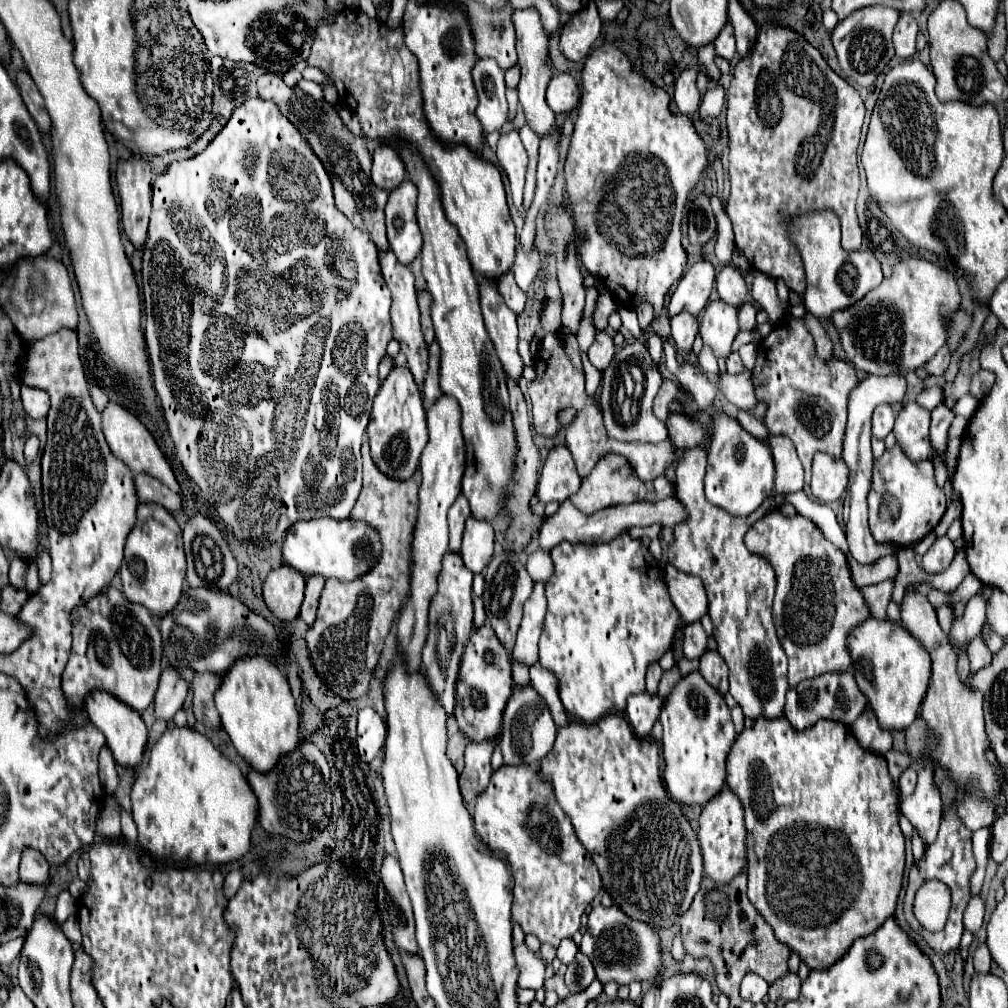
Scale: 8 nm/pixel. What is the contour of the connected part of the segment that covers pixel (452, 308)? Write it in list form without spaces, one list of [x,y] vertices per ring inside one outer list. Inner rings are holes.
[[[401,149],[401,157],[405,161],[409,179],[419,189],[417,221],[423,233],[421,261],[427,289],[433,295],[433,325],[437,341],[441,345],[441,389],[445,395],[457,399],[463,413],[461,427],[467,447],[467,465],[461,489],[471,503],[473,517],[481,521],[493,521],[499,515],[505,515],[519,449],[513,427],[513,413],[509,409],[505,371],[501,369],[501,361],[497,361],[497,353],[483,323],[479,309],[477,275],[467,259],[465,245],[457,229],[447,221],[443,213],[439,189],[417,153]]]

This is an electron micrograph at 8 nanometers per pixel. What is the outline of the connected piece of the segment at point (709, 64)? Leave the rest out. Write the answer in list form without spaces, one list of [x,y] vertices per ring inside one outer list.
[[[709,43],[709,45],[705,45],[705,47],[699,49],[699,59],[701,59],[703,67],[707,69],[707,73],[713,77],[713,81],[717,81],[717,79],[719,79],[719,69],[717,69],[715,63],[713,63],[713,59],[715,59],[713,43]]]

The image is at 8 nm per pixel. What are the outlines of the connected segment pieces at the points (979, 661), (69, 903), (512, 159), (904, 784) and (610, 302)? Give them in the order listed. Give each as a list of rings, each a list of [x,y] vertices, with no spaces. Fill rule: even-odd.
[[[975,637],[971,639],[969,643],[969,649],[967,649],[967,657],[971,661],[971,671],[977,673],[979,669],[985,669],[993,657],[993,653],[989,651],[987,643],[981,639],[981,637]]]
[[[61,893],[57,899],[57,909],[53,913],[53,919],[63,925],[71,915],[77,915],[79,907],[77,907],[77,899],[71,893]]]
[[[519,131],[503,133],[497,143],[497,159],[509,177],[513,205],[519,209],[523,205],[523,189],[525,189],[525,173],[527,173],[527,151],[521,143]]]
[[[915,769],[903,771],[903,775],[901,775],[901,779],[899,779],[901,795],[903,795],[903,797],[909,797],[909,793],[913,793],[913,789],[915,789],[915,783],[917,783],[917,773],[915,773]]]
[[[599,289],[597,307],[595,307],[595,313],[593,313],[597,331],[605,331],[605,329],[609,327],[609,317],[611,317],[611,313],[615,313],[615,311],[617,311],[617,301],[615,301],[615,297],[613,297],[607,289]]]

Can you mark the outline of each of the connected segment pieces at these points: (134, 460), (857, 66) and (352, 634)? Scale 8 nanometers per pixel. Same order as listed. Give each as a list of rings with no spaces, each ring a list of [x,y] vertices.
[[[109,403],[105,409],[103,409],[103,433],[105,433],[105,439],[107,439],[107,445],[111,449],[111,453],[119,459],[119,461],[125,461],[125,465],[129,465],[129,469],[137,475],[137,473],[149,473],[151,477],[161,477],[161,481],[165,485],[169,485],[169,489],[173,491],[181,491],[179,483],[177,483],[177,477],[171,469],[171,465],[167,463],[167,459],[163,457],[163,453],[159,451],[155,439],[151,437],[151,433],[145,429],[145,425],[133,417],[129,411],[125,411],[121,405],[117,403]]]
[[[867,7],[851,13],[845,21],[841,21],[831,33],[831,43],[835,47],[839,65],[843,69],[845,81],[853,85],[857,91],[869,91],[879,73],[887,69],[887,63],[893,59],[893,29],[899,21],[899,11],[891,7]]]
[[[365,435],[365,439],[363,439],[363,489],[361,489],[361,497],[357,499],[357,503],[351,511],[351,517],[357,521],[365,521],[379,533],[381,543],[383,543],[381,559],[369,573],[365,573],[349,583],[341,583],[337,579],[327,579],[325,589],[321,593],[317,619],[305,633],[305,643],[309,649],[311,665],[315,667],[323,685],[327,685],[343,701],[353,701],[353,699],[359,699],[365,693],[369,693],[369,683],[373,679],[381,649],[387,639],[387,633],[397,617],[397,609],[401,609],[401,605],[405,605],[405,597],[409,597],[409,541],[413,541],[413,525],[417,523],[417,491],[419,491],[419,487],[421,487],[421,471],[419,469],[413,473],[413,477],[409,481],[395,481],[395,479],[383,475],[369,455],[369,439]]]

